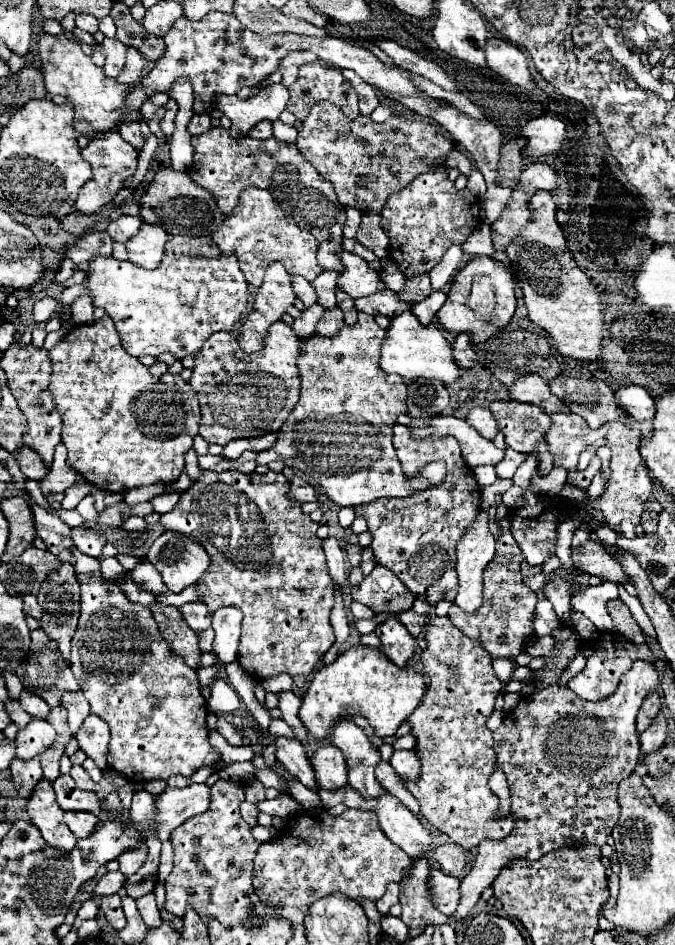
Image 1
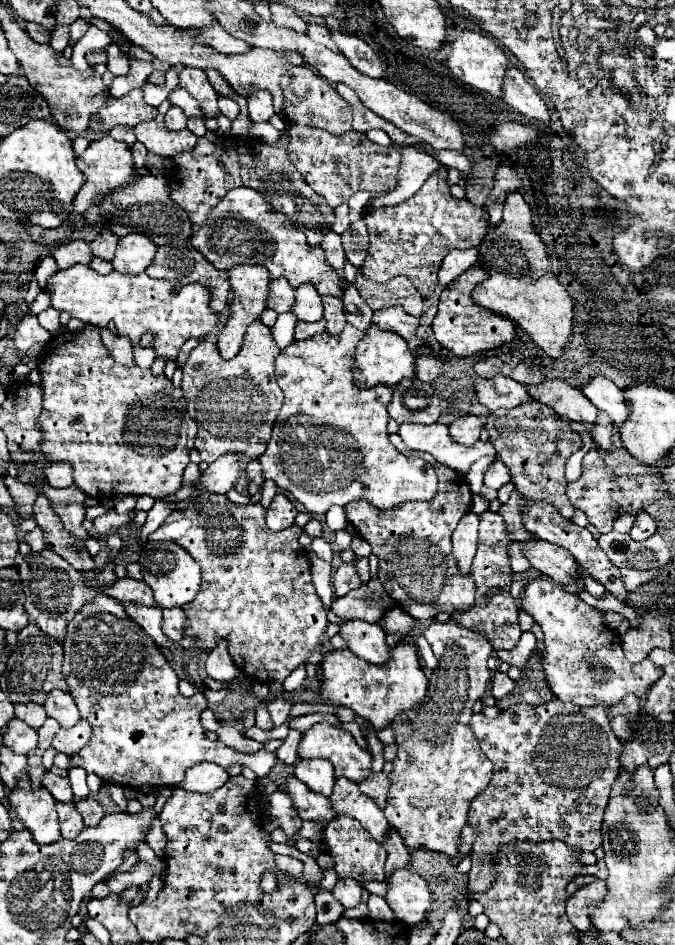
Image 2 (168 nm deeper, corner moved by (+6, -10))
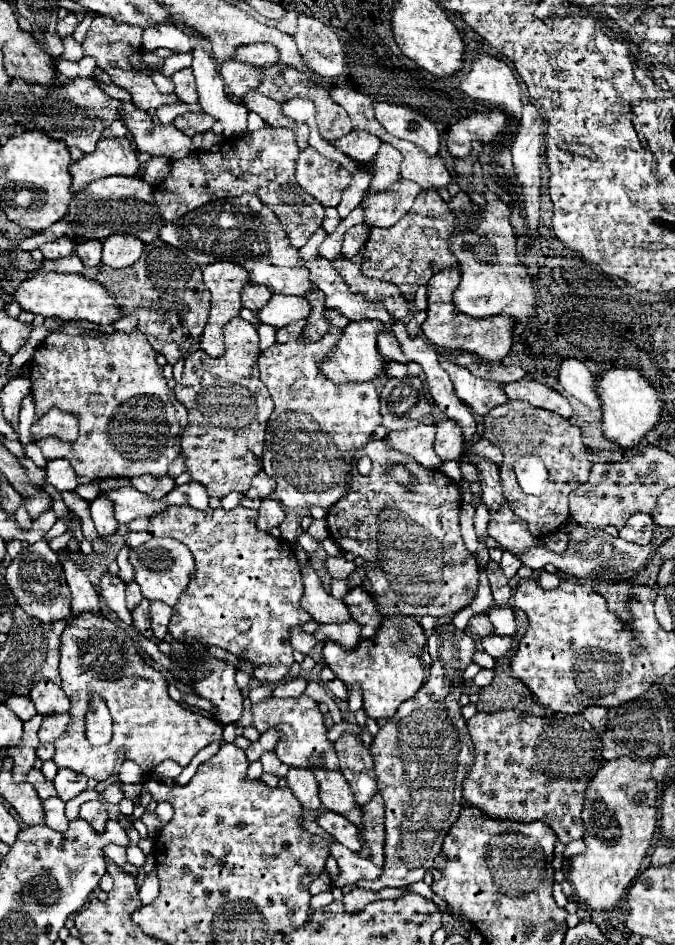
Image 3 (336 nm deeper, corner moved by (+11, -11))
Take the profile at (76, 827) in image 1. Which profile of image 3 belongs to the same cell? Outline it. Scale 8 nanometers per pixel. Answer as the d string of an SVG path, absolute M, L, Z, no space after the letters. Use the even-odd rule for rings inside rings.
M61 798L45 800L43 808L45 808L45 820L49 828L59 832L65 832L69 828L69 818L65 816L65 802Z

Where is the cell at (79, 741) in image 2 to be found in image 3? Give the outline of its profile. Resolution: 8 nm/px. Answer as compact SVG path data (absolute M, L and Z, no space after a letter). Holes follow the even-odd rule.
M65 714L65 716L45 716L43 724L41 724L41 730L39 730L39 740L43 744L57 742L67 732L69 722L71 722L69 714Z

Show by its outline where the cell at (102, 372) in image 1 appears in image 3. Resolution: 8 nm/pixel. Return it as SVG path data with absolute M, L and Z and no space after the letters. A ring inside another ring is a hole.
M135 328L133 332L113 332L107 342L89 334L69 336L65 332L51 332L45 342L35 350L31 360L31 394L35 400L35 422L51 408L61 408L77 416L79 436L75 442L63 442L55 436L39 438L35 444L47 460L65 458L77 472L79 484L101 482L105 478L133 478L151 474L155 478L167 476L169 464L181 454L181 432L187 428L187 408L175 398L167 386L163 368L155 360L157 352L147 338Z

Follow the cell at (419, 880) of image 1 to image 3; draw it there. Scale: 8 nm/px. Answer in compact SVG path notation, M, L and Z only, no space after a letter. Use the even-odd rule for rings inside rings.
M379 794L373 796L371 804L363 806L365 824L363 824L363 838L371 848L371 860L377 866L385 864L385 808Z

